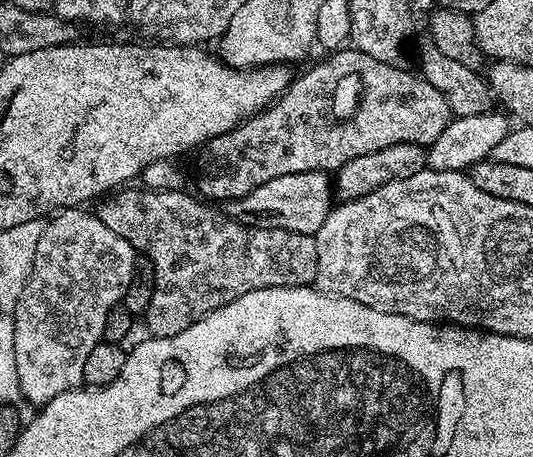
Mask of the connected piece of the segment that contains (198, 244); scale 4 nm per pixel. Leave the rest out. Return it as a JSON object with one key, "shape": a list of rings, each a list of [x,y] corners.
{"shape":[[[128,186],[105,195],[99,201],[100,209],[95,209],[94,214],[103,224],[110,226],[114,234],[126,238],[126,242],[130,242],[130,246],[137,253],[143,254],[154,266],[154,290],[150,306],[142,317],[152,336],[182,334],[182,330],[194,326],[194,322],[206,318],[206,314],[234,302],[234,298],[242,298],[242,294],[250,294],[250,290],[315,285],[318,274],[318,246],[315,236],[243,224],[232,219],[227,211],[220,209],[219,212],[216,209],[219,207],[195,195],[192,197],[185,190],[139,192],[132,187],[136,186]]]}

